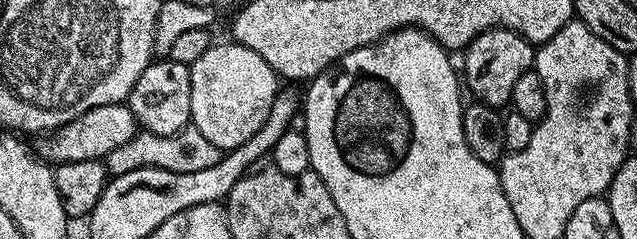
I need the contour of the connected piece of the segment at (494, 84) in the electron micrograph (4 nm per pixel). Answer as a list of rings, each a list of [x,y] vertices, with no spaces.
[[[497,27],[494,31],[478,35],[477,40],[469,44],[464,55],[463,76],[471,87],[476,102],[498,109],[504,108],[504,103],[506,106],[512,100],[515,81],[519,81],[519,77],[523,77],[523,73],[535,63],[534,44],[527,42],[519,33],[508,31],[506,27]]]

